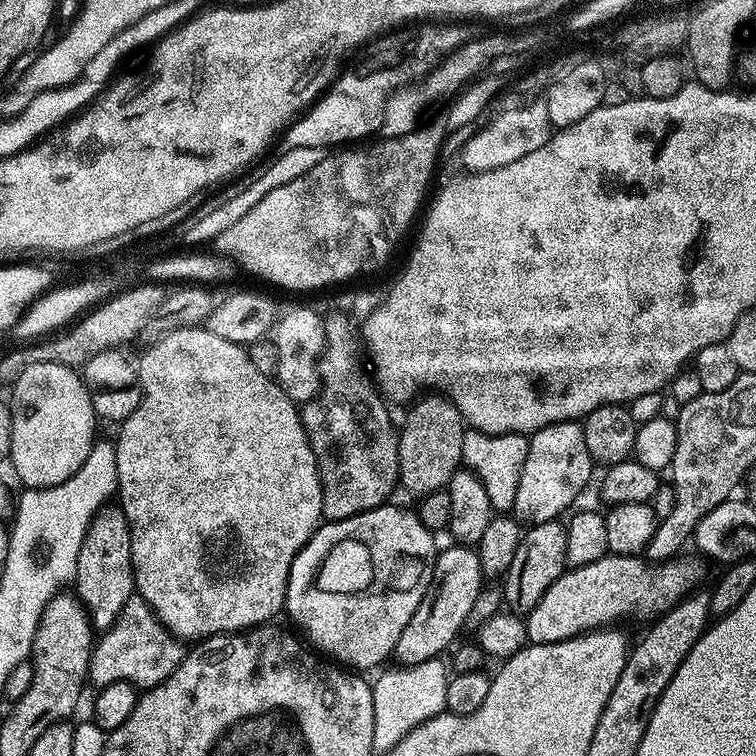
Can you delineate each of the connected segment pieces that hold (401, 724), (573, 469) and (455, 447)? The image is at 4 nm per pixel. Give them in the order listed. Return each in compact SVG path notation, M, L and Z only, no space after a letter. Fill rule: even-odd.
M437 658L417 664L395 666L396 668L390 669L389 672L381 671L379 673L381 676L372 684L372 697L374 698L373 753L387 754L419 724L425 724L445 711L446 686L450 679L450 672L445 661L444 664L442 661L443 659Z
M567 420L531 433L526 466L522 466L518 495L514 497L512 507L516 520L528 526L560 520L573 507L571 504L579 498L580 491L587 486L592 468L594 462L590 458L590 450L586 450L583 423Z
M443 394L421 395L408 410L404 425L401 423L398 428L398 484L401 489L413 492L416 498L423 498L447 489L450 478L461 467L466 425L462 414Z

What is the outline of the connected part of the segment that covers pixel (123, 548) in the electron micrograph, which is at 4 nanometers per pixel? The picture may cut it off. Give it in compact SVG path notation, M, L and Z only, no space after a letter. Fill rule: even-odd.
M106 506L92 519L82 550L78 552L78 566L74 592L88 614L93 629L107 630L120 614L122 606L132 595L136 579L132 577L132 535L124 512L118 506Z

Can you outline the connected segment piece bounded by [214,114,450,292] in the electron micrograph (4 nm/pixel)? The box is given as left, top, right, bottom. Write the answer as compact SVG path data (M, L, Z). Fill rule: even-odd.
M438 114L429 124L421 123L413 132L329 151L314 170L306 170L302 178L294 178L294 182L270 190L254 210L249 210L239 222L234 222L234 226L222 230L214 244L215 251L233 256L245 273L261 276L292 292L328 288L359 272L378 267L395 250L404 231L411 226L416 211L417 216L421 211L425 203L424 191L432 180L444 135L448 136L449 132L445 117Z

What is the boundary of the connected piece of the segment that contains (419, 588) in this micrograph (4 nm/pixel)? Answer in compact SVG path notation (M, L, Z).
M389 502L374 510L351 516L345 520L329 520L321 523L315 534L306 542L306 546L294 558L292 569L288 575L288 593L284 599L286 616L289 616L308 635L309 641L307 640L307 643L317 653L323 654L329 661L335 662L348 670L364 670L360 668L376 667L376 669L379 669L381 667L379 664L387 656L391 657L395 653L398 638L402 638L402 630L406 630L410 618L414 618L414 610L418 610L418 602L422 602L422 598L432 581L432 568L436 565L438 555L438 547L436 548L437 537L429 532L426 526L422 526L419 515L415 511L407 512L404 508L395 508L394 504Z

